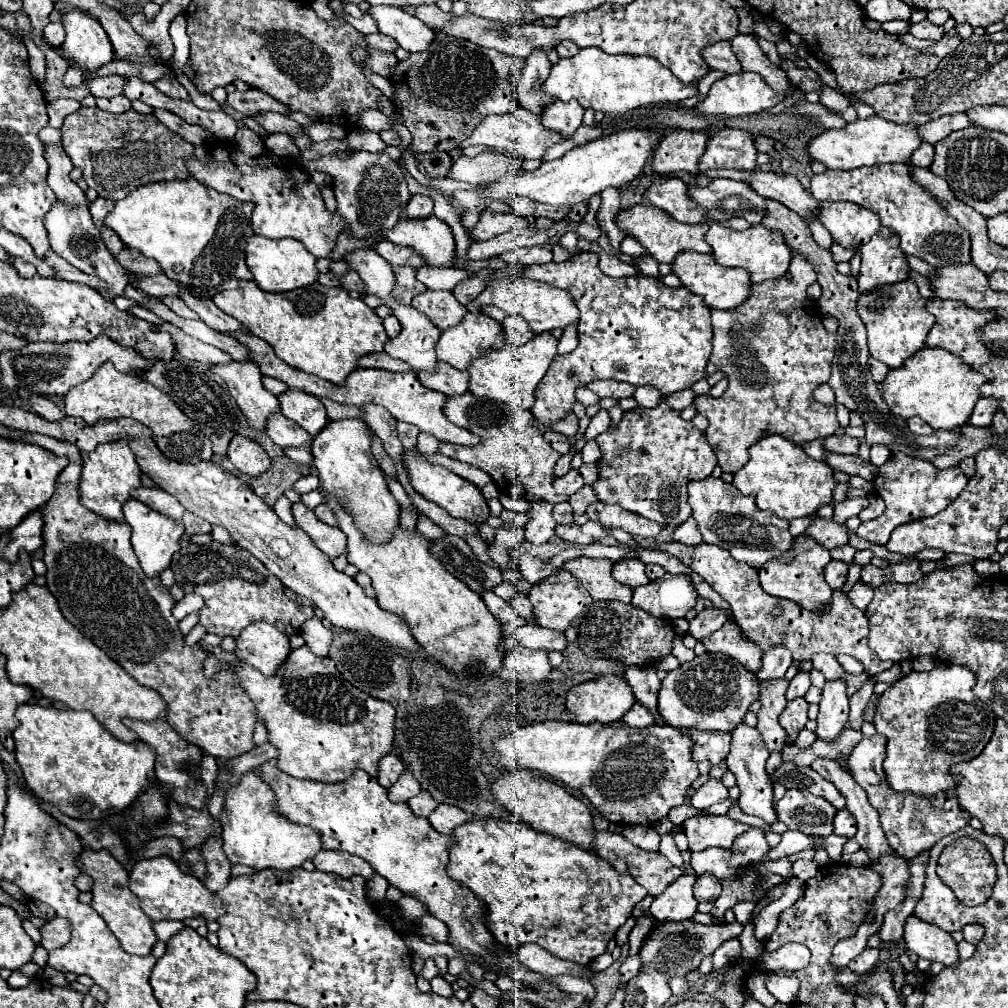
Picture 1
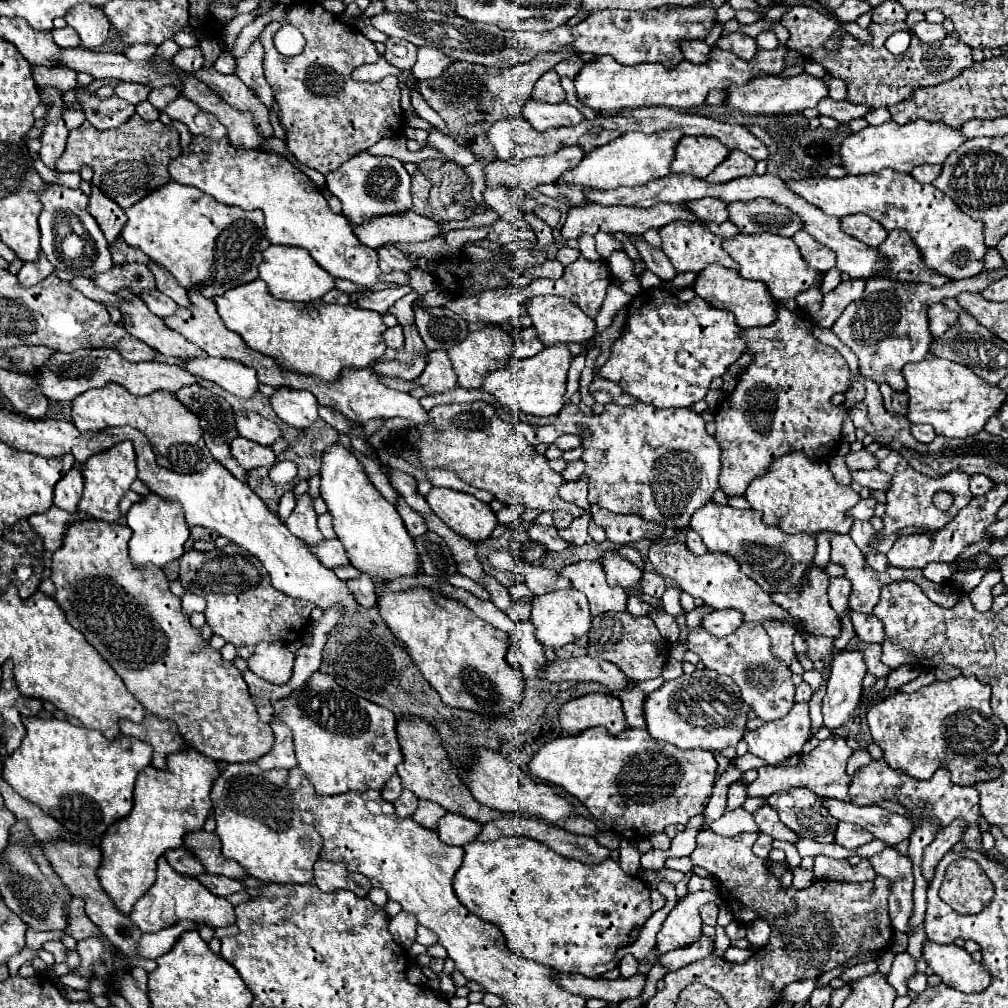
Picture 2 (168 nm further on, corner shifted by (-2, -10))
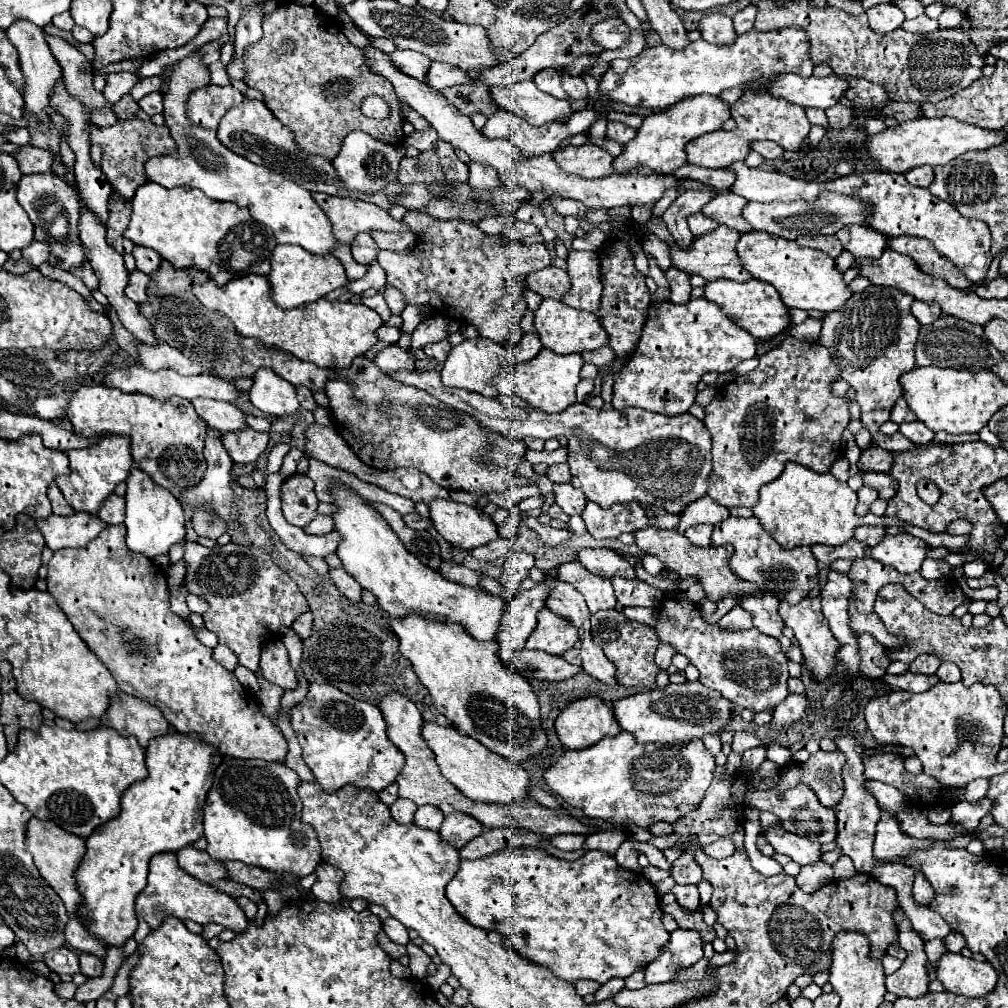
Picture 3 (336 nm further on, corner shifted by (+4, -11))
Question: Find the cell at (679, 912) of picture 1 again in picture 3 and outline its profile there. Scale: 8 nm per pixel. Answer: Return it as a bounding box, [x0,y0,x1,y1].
[644,930,702,982]

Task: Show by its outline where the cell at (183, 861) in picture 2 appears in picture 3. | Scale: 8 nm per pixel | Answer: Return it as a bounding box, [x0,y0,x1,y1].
[178,846,226,884]

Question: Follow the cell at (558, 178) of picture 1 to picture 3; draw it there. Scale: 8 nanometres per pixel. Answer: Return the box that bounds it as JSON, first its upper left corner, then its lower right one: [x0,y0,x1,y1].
[612,96,730,174]

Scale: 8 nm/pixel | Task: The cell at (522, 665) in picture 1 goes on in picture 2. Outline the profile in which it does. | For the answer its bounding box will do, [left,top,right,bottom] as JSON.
[508,623,546,679]

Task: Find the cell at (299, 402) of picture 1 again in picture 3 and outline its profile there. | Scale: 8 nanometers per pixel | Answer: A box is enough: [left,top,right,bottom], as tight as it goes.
[250,368,300,416]

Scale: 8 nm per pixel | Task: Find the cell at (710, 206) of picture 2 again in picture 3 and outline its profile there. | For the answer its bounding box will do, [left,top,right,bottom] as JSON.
[702,192,754,234]

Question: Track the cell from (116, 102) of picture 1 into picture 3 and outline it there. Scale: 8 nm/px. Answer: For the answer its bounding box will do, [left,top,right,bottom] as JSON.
[46,34,114,112]

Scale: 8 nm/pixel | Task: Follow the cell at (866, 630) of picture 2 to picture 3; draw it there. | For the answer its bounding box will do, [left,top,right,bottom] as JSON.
[858,634,890,680]

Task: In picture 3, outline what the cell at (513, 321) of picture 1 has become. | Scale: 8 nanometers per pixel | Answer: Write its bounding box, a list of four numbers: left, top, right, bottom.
[510,334,542,362]

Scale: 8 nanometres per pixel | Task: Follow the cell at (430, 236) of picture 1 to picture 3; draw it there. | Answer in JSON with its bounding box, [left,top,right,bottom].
[312,194,408,244]

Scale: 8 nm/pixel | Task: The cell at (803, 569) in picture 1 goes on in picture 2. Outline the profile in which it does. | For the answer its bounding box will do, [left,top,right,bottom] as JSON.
[770,563,840,639]

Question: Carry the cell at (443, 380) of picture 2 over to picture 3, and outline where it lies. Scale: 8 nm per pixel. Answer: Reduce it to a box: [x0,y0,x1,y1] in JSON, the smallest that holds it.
[424,340,452,366]

